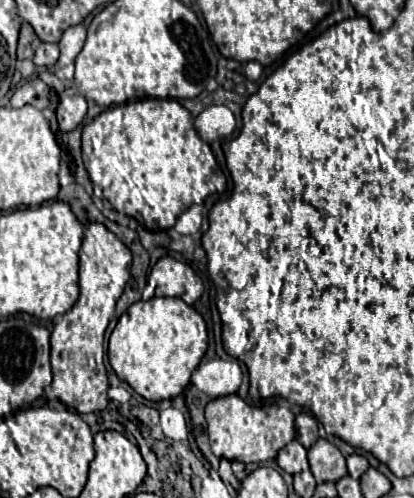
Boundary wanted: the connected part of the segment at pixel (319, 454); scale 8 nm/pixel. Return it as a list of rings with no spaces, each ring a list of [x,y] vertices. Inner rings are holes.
[[[318,438],[316,444],[308,450],[308,462],[316,482],[338,482],[348,474],[342,452],[326,438]]]

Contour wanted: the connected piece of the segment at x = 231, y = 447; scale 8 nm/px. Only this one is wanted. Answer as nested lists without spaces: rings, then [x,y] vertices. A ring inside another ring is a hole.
[[[238,394],[222,396],[206,404],[206,422],[212,452],[218,458],[240,462],[274,460],[278,450],[294,438],[294,414],[280,404],[250,406]]]

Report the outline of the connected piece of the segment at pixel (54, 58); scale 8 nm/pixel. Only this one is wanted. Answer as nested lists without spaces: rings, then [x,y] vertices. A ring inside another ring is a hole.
[[[40,44],[34,54],[34,64],[36,66],[54,66],[60,58],[60,48],[58,44]]]

